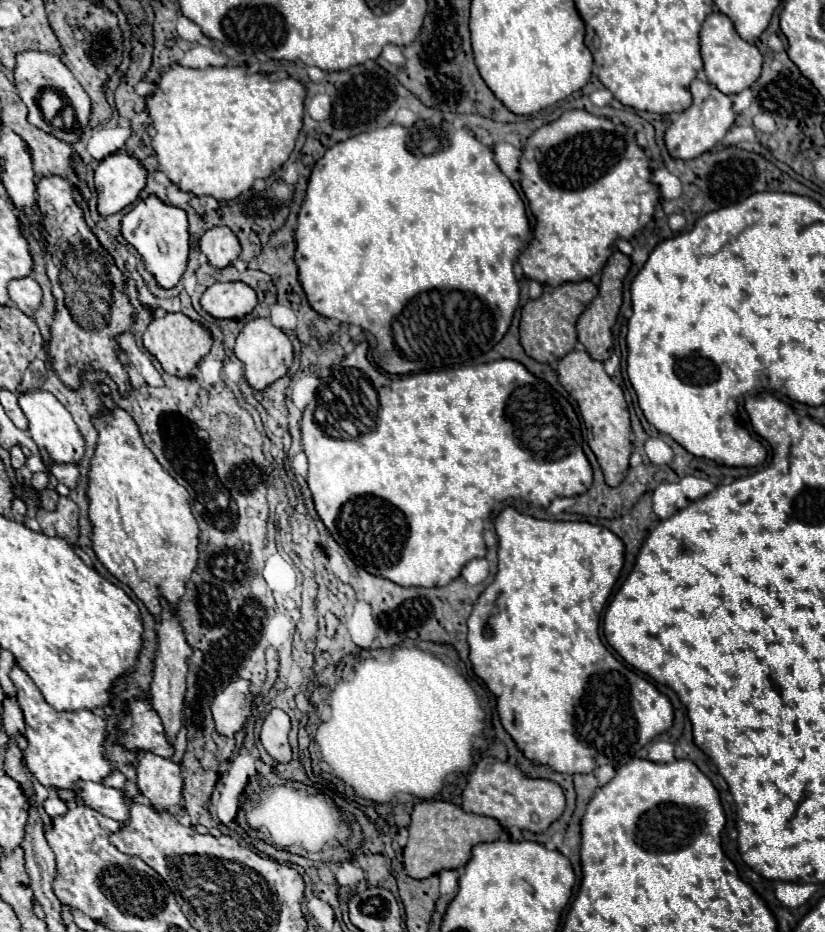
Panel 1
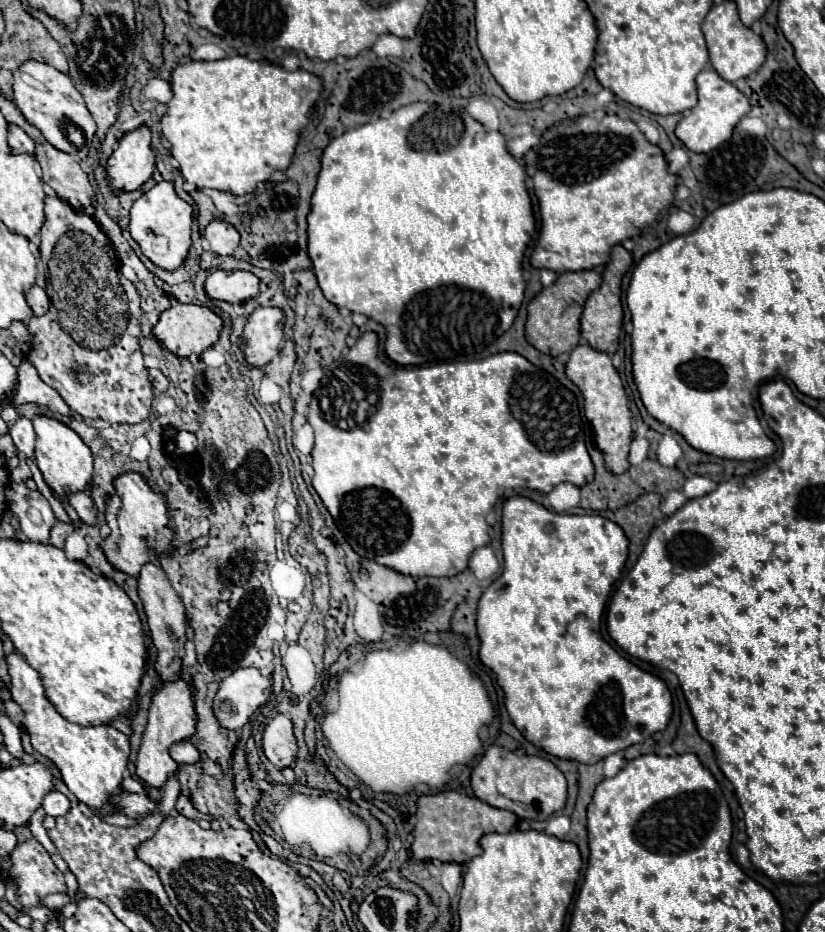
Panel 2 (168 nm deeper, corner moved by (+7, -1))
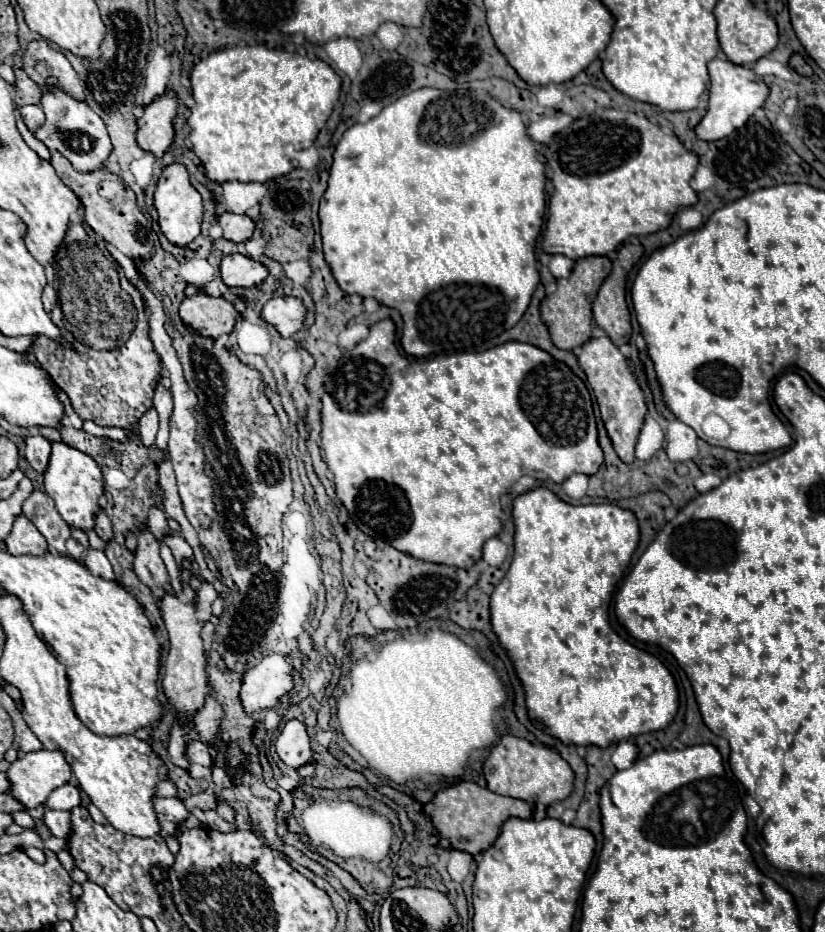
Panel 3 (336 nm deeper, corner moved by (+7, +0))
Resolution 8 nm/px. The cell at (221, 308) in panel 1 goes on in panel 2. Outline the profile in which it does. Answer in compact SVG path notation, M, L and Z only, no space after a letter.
M213 271L205 281L205 291L211 299L243 303L259 293L259 277L249 271Z

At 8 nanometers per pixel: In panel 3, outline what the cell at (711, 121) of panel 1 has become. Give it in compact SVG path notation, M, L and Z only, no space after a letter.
M713 58L709 64L709 76L711 76L711 86L709 86L709 104L707 112L701 118L701 122L695 126L695 134L699 140L713 142L729 136L733 130L741 128L749 116L763 106L769 88L761 78L753 74L753 70L737 64L729 64L725 58Z

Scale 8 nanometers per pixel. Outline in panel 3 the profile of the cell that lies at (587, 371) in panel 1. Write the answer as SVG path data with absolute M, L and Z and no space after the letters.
M607 336L591 338L589 342L585 342L581 346L581 354L577 356L577 360L579 360L579 366L583 368L593 392L595 392L603 424L607 428L607 434L613 442L617 456L625 464L631 464L635 460L633 450L635 450L635 442L637 442L645 412L647 412L645 398L643 398L639 384L635 382L635 376L631 374L629 366L625 364L623 354L617 350L617 346Z

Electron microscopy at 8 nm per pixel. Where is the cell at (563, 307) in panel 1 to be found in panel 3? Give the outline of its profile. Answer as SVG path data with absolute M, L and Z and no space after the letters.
M589 256L585 260L577 260L569 278L557 280L557 290L541 302L541 322L549 328L551 342L561 350L575 350L591 338L591 300L601 282L611 272L611 260L605 256Z

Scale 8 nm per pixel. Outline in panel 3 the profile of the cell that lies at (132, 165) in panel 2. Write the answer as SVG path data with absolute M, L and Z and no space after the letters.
M163 94L155 102L143 108L143 116L137 120L137 146L153 156L161 158L173 142L173 118L177 114L177 100L173 94Z

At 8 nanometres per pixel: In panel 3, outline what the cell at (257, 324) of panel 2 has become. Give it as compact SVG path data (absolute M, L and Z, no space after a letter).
M293 296L271 298L261 310L261 318L271 324L281 336L293 336L303 326L305 308L303 302Z

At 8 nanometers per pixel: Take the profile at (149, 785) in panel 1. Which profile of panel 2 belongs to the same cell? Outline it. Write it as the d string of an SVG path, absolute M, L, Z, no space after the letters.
M181 671L177 673L177 681L161 683L161 687L153 695L153 703L149 707L147 729L141 739L139 755L137 755L137 775L151 787L163 787L167 777L177 769L177 763L169 755L169 747L183 737L189 739L195 733L197 715L195 715L195 689L189 681L183 679Z

